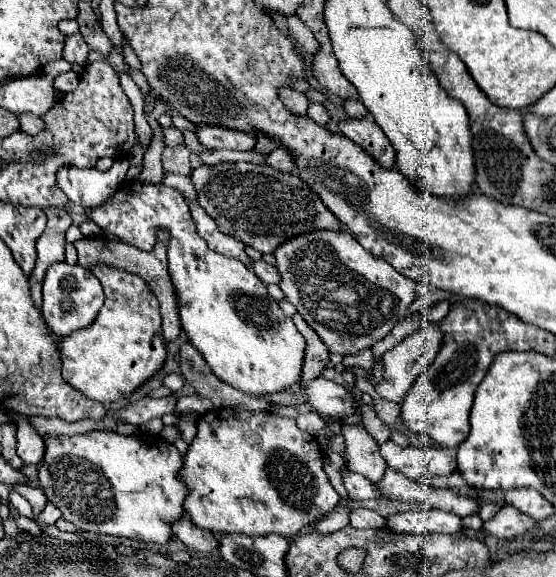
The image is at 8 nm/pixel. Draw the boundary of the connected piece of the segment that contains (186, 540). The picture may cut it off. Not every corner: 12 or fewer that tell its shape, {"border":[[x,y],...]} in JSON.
{"border":[[189,516],[173,524],[173,534],[191,550],[219,548],[213,532],[197,528]]}

